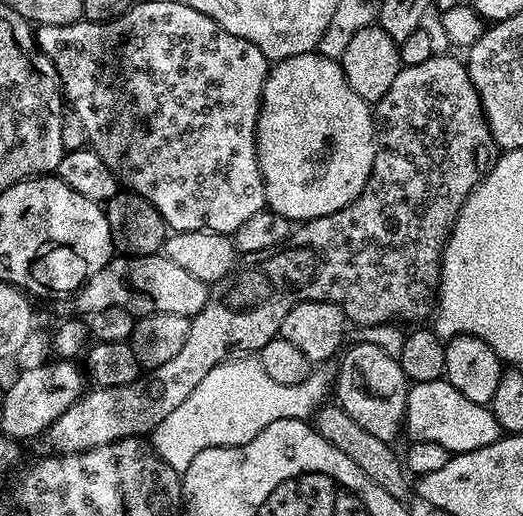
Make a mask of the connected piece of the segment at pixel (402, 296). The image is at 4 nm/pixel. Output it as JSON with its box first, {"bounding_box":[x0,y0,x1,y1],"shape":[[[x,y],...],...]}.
{"bounding_box":[44,54,496,456],"shape":[[[435,54],[432,58],[428,58],[428,62],[420,62],[420,66],[402,67],[396,74],[392,86],[388,86],[388,94],[384,94],[384,98],[380,98],[376,105],[374,165],[362,193],[347,208],[336,210],[324,218],[299,223],[291,231],[290,239],[285,244],[268,252],[251,252],[243,255],[235,263],[234,269],[210,288],[210,297],[208,302],[204,302],[204,310],[200,310],[200,314],[196,314],[191,319],[188,338],[184,338],[184,346],[180,346],[180,354],[174,355],[169,362],[164,362],[164,366],[156,366],[149,369],[145,374],[139,375],[138,379],[128,382],[128,386],[112,386],[111,388],[94,386],[83,391],[78,400],[72,402],[72,406],[68,406],[64,410],[64,414],[60,414],[60,418],[56,418],[56,422],[52,422],[46,427],[44,441],[46,440],[47,446],[50,447],[47,449],[51,453],[67,456],[77,452],[87,452],[96,446],[108,446],[112,442],[124,438],[149,437],[156,430],[156,426],[160,426],[160,422],[164,422],[164,418],[168,418],[168,414],[172,414],[172,410],[176,410],[176,406],[180,406],[180,402],[184,402],[184,398],[188,398],[188,394],[192,394],[192,390],[196,390],[198,383],[208,375],[208,370],[212,370],[218,364],[223,364],[235,354],[256,354],[261,348],[268,346],[268,342],[276,339],[281,333],[286,312],[292,310],[292,306],[296,306],[300,302],[308,302],[309,300],[332,302],[336,306],[340,306],[340,310],[344,310],[346,319],[351,325],[388,324],[399,322],[398,320],[425,321],[422,319],[425,316],[427,319],[431,315],[436,304],[438,285],[442,279],[442,251],[446,245],[446,239],[450,236],[450,230],[454,227],[454,220],[457,218],[459,210],[464,206],[470,191],[494,167],[495,159],[496,145],[482,109],[482,100],[478,97],[478,91],[468,74],[465,63],[459,57],[457,60],[454,54]]]}

